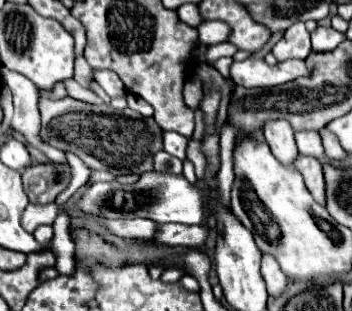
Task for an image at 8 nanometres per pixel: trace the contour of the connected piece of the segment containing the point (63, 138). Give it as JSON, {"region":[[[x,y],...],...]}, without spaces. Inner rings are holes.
{"region":[[[67,96],[63,100],[39,98],[39,112],[39,136],[43,142],[63,152],[73,152],[91,170],[109,170],[115,176],[127,172],[145,174],[153,170],[153,154],[163,148],[161,128],[157,122],[153,118],[143,118],[131,108],[115,110],[107,104],[93,106]]]}

